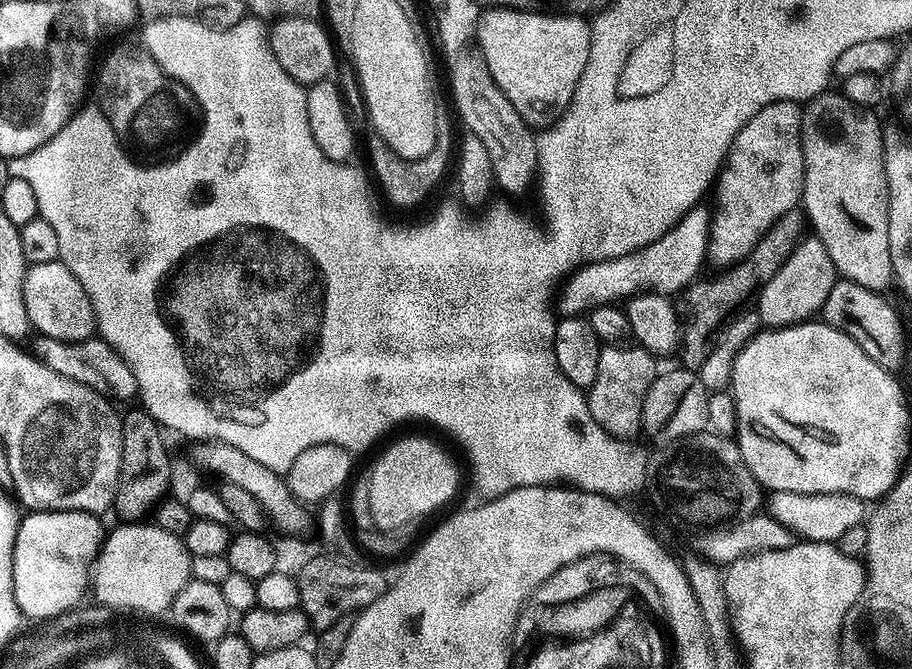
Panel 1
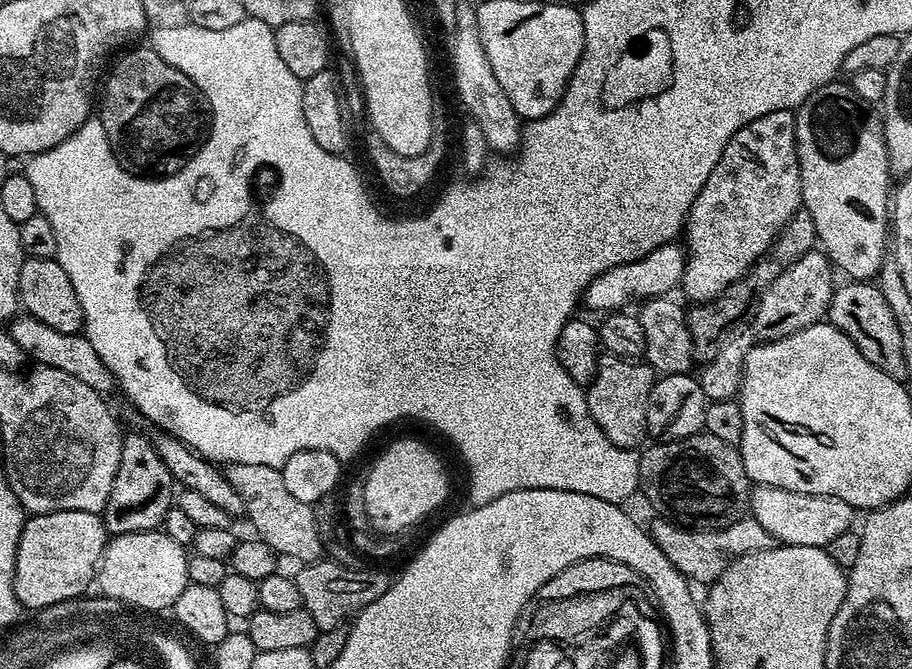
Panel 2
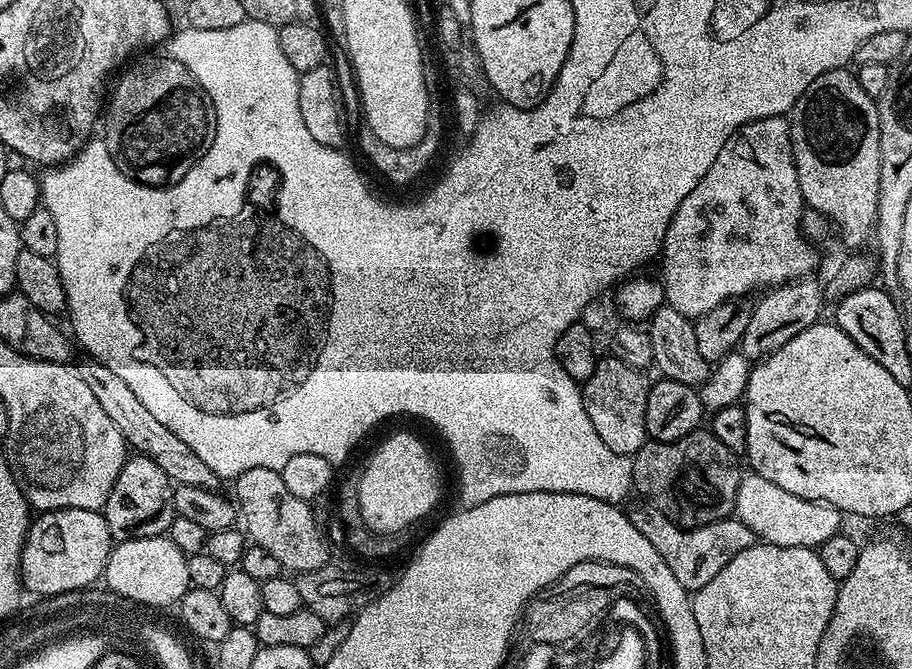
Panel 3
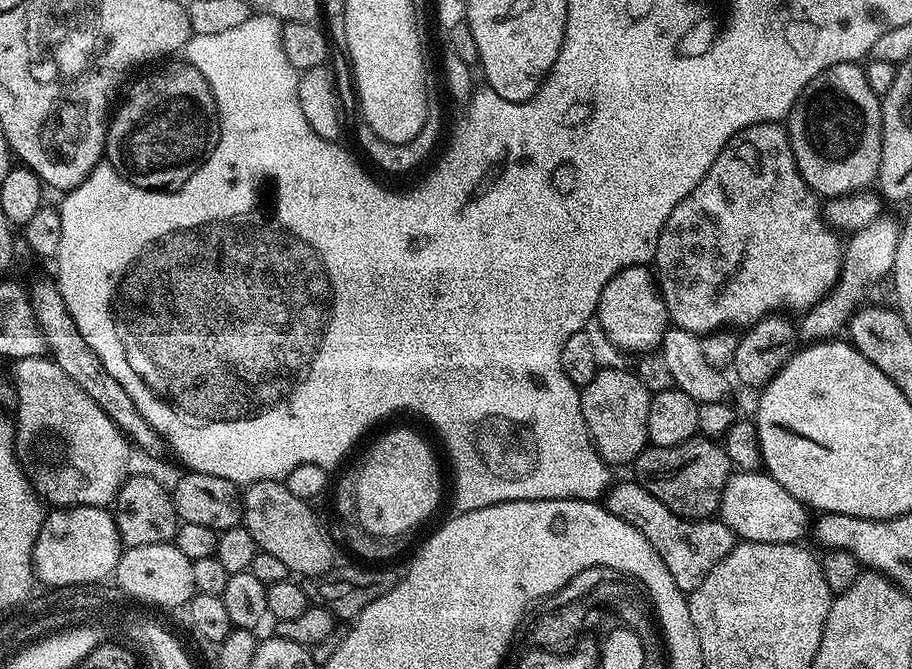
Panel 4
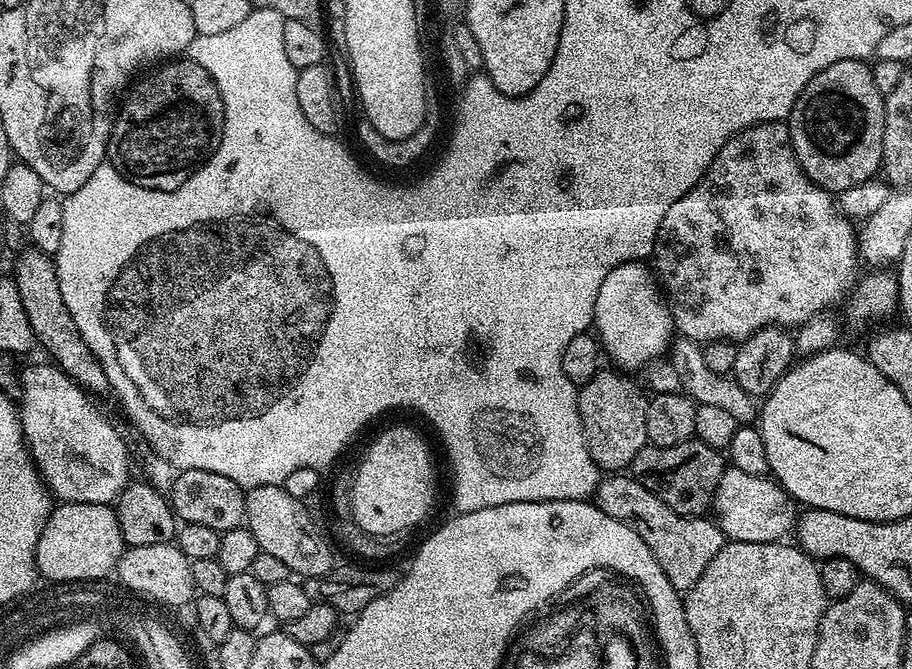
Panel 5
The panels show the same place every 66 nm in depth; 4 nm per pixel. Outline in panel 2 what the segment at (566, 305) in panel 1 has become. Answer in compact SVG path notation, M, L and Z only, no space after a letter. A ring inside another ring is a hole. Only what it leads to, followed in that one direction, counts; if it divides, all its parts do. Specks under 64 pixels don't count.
M679 243L663 244L658 246L658 250L650 250L646 258L638 258L598 274L598 278L594 278L594 282L584 288L583 307L588 307L592 312L607 314L623 309L631 300L643 302L658 296L668 296L671 288L675 284L677 287L684 279L685 255L685 249Z

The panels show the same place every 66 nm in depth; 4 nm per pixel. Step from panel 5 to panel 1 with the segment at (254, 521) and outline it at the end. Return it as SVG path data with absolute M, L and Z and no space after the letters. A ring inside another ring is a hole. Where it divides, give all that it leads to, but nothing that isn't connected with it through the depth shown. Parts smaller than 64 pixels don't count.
M200 442L193 448L196 449L192 452L192 460L198 467L205 468L206 471L213 472L216 476L221 476L219 478L221 481L242 486L242 490L246 490L246 494L250 494L256 499L258 506L264 511L265 517L271 523L273 520L281 528L281 533L303 533L303 528L308 524L308 516L304 513L305 505L292 496L285 477L281 473L270 470L270 466L262 466L262 462L257 462L255 458L242 454L242 450L229 444Z

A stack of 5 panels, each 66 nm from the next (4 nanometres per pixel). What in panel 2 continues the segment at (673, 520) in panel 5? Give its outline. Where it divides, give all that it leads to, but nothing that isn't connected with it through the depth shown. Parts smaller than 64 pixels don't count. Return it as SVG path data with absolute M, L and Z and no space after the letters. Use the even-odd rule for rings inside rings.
M656 518L650 527L652 541L674 562L674 566L693 585L711 585L712 581L718 579L722 570L730 566L738 558L742 558L751 552L758 550L770 550L777 547L778 542L757 520L745 518L734 522L725 528L713 528L711 530L697 530L694 528L682 528L679 524L667 519Z

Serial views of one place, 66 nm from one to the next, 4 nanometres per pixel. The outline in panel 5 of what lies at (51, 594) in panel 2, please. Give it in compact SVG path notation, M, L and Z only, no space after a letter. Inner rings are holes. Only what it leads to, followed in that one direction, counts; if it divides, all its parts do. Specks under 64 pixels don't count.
M57 503L48 515L36 547L36 566L41 577L66 582L103 581L115 569L124 551L119 518L107 504Z

